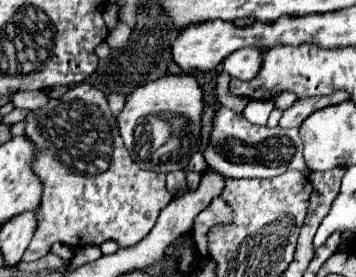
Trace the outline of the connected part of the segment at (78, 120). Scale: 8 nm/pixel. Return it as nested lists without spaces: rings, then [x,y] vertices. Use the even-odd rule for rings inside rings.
[[[75,85],[59,99],[29,111],[25,137],[35,143],[31,167],[43,183],[43,195],[37,207],[35,235],[23,261],[41,259],[53,243],[77,249],[119,241],[119,249],[129,249],[149,235],[157,215],[173,199],[165,187],[165,173],[143,171],[133,163],[115,127],[107,97],[93,85]],[[63,157],[73,157],[71,165],[65,165]],[[97,159],[103,159],[101,165],[93,165]]]

